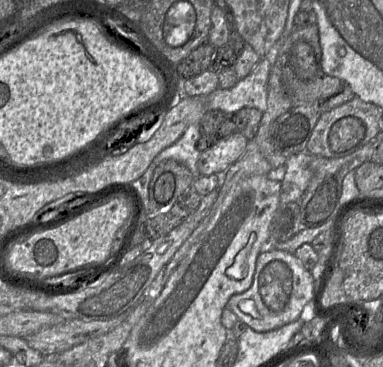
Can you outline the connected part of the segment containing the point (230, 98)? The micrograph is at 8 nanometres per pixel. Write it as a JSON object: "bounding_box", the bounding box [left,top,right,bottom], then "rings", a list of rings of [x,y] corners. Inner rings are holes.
{"bounding_box":[207,44,271,115],"rings":[[[245,44],[234,65],[239,81],[231,89],[217,88],[207,95],[207,111],[220,110],[234,115],[243,108],[267,109],[268,80],[271,70],[269,58],[261,58]]]}

